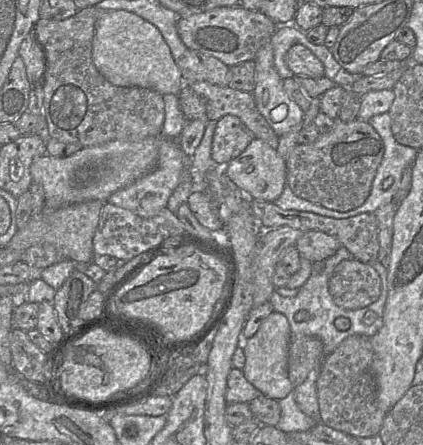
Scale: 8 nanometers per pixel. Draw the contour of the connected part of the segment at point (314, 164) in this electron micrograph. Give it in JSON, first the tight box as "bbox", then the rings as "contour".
{"bbox":[286,118,384,212],"contour":[[[338,118],[330,131],[313,143],[296,145],[286,159],[287,184],[293,193],[325,208],[348,212],[368,198],[377,169],[384,155],[378,132],[360,119],[343,122]]]}

